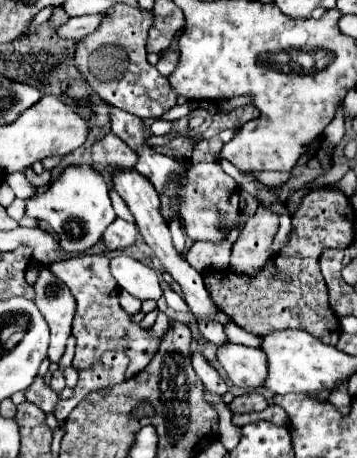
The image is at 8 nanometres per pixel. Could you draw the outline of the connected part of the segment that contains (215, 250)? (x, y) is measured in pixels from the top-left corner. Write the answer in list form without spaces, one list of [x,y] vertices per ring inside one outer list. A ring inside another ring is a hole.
[[[245,222],[239,228],[234,228],[229,234],[229,239],[220,244],[211,242],[195,242],[186,254],[188,263],[198,272],[210,268],[225,270],[229,267],[230,254],[233,243],[239,237],[239,233]]]

